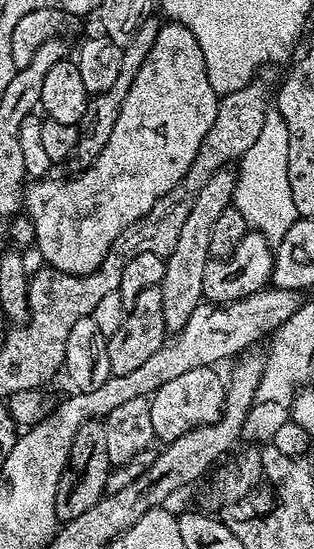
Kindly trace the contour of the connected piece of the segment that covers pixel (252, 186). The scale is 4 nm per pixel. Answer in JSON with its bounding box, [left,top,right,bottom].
[233,109,297,241]

